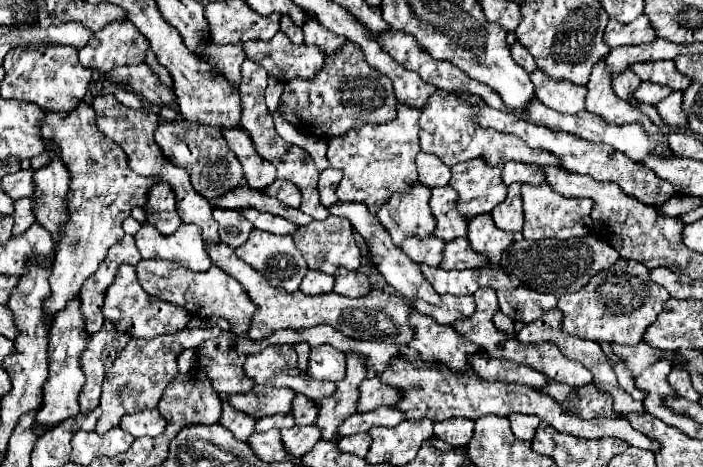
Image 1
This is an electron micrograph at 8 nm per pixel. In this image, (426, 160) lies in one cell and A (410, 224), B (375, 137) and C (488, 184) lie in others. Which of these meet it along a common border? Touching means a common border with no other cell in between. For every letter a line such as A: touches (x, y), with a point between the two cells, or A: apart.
A: touches (423, 184)
B: touches (415, 165)
C: touches (450, 175)

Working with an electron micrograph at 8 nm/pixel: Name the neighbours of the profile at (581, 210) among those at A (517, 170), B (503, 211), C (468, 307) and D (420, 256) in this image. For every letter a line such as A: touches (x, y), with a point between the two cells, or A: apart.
A: touches (533, 185)
B: touches (522, 209)
C: apart
D: apart

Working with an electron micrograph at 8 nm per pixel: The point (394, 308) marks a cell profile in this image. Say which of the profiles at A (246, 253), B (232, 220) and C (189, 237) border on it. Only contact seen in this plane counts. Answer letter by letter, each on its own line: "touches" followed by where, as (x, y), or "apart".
A: touches (262, 274)
B: touches (228, 245)
C: touches (209, 254)

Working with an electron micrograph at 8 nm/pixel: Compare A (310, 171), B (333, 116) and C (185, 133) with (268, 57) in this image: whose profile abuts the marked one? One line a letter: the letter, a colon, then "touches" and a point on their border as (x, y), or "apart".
A: touches (260, 64)
B: touches (309, 78)
C: apart

